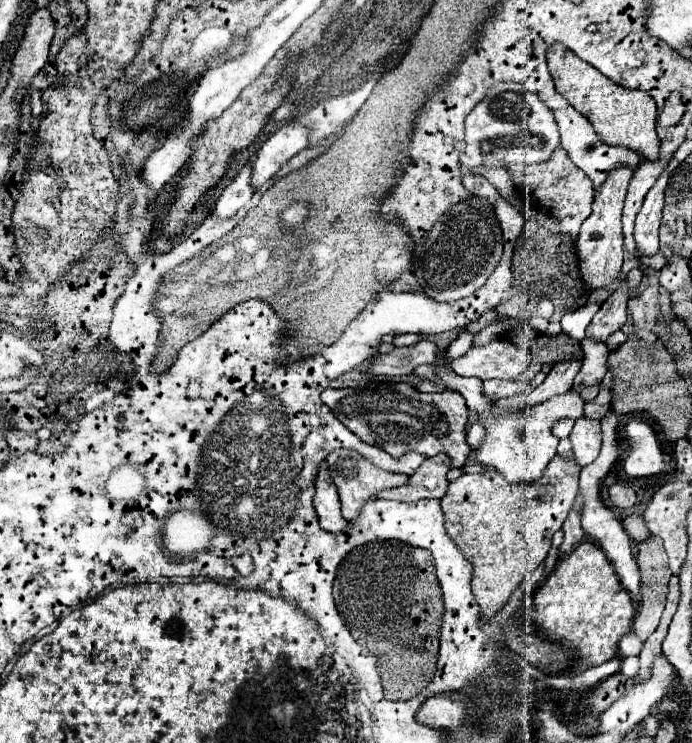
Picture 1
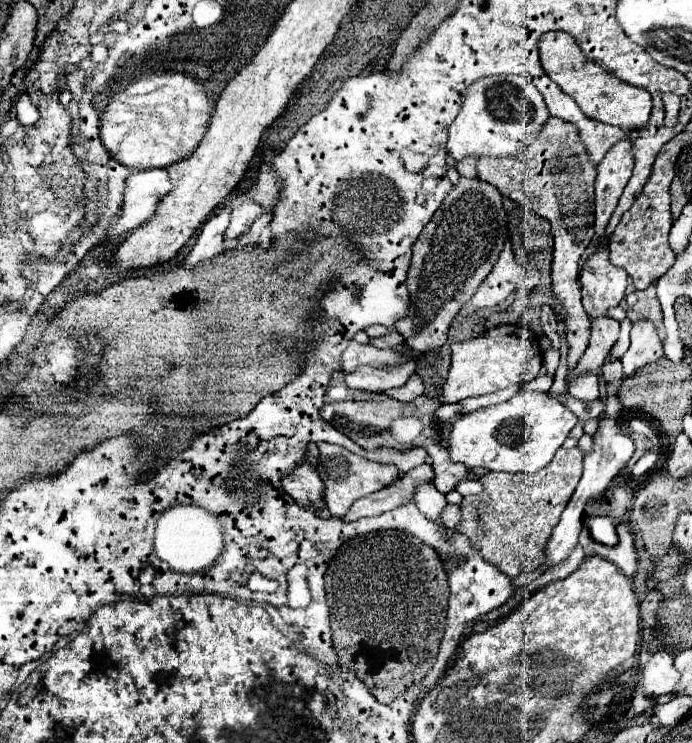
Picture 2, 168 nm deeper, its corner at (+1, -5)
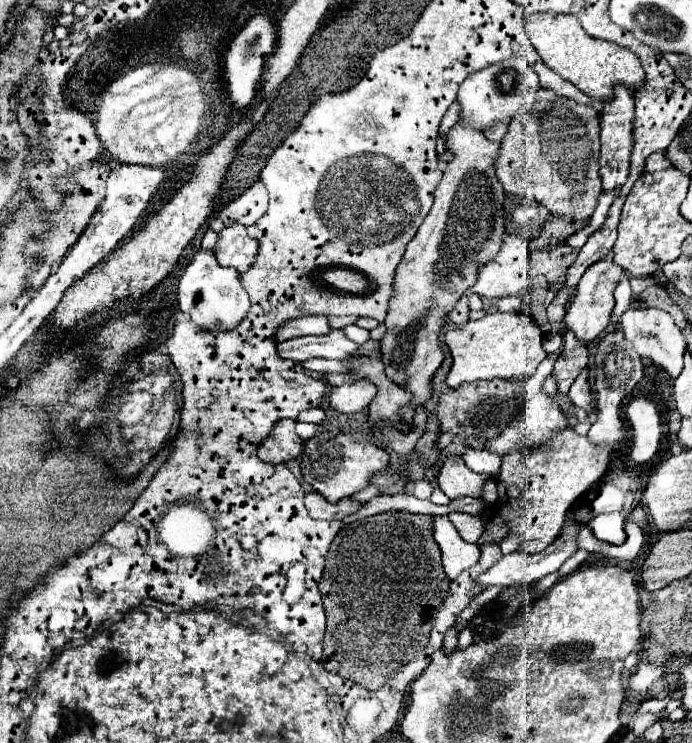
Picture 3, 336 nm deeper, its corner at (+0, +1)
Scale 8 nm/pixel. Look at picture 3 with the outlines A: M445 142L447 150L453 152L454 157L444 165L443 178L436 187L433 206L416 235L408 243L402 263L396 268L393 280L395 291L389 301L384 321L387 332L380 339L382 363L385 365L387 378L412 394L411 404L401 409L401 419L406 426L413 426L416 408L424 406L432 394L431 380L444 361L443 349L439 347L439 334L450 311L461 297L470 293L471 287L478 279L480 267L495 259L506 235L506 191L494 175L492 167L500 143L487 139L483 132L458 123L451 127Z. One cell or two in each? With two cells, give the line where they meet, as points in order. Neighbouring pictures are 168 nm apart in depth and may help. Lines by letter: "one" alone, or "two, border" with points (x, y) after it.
A: one

